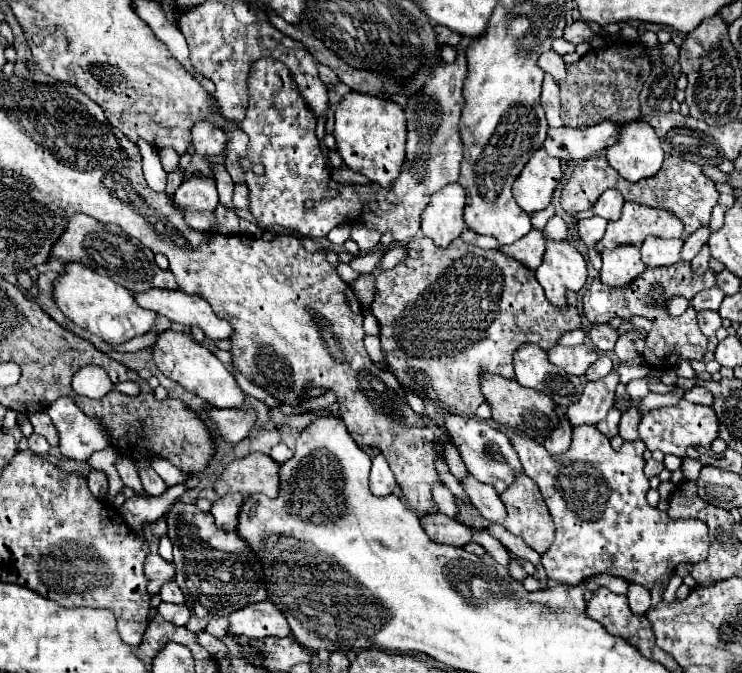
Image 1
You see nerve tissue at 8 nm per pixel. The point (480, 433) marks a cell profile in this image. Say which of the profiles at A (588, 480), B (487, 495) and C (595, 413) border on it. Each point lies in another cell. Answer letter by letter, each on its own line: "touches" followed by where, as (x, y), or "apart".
A: touches (516, 452)
B: touches (485, 483)
C: apart

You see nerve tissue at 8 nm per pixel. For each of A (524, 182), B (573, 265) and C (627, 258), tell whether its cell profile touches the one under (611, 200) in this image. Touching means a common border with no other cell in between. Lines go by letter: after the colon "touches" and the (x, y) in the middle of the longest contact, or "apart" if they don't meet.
A: apart
B: apart
C: apart

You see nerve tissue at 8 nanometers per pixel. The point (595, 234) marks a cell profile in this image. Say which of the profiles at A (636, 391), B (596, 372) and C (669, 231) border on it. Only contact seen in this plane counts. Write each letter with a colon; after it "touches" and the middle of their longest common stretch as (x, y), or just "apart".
A: apart
B: apart
C: touches (603, 234)

